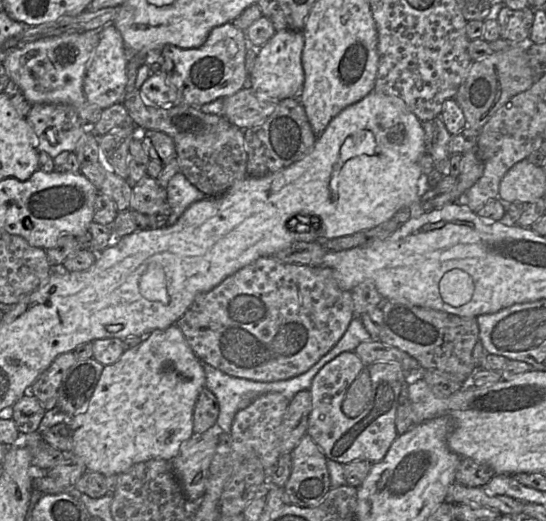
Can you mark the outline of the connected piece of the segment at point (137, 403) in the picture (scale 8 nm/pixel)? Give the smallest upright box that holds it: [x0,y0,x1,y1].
[64,324,206,476]

